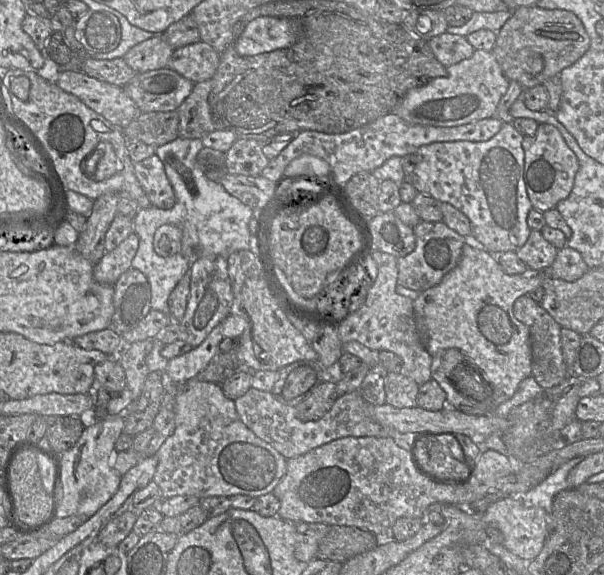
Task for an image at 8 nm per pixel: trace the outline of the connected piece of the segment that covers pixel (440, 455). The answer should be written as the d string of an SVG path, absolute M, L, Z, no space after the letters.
M418 435L414 445L414 463L421 473L456 483L469 479L467 465L455 459L435 435Z

